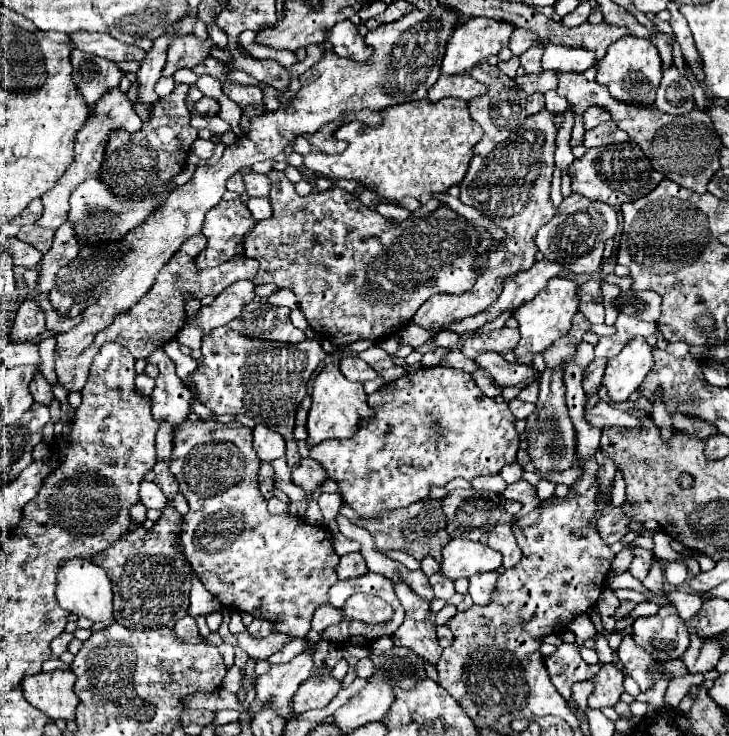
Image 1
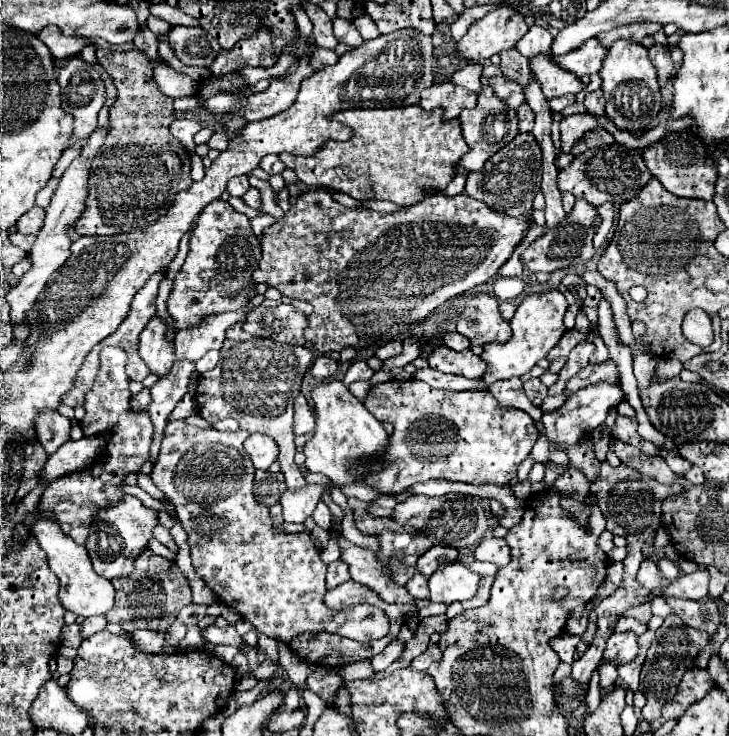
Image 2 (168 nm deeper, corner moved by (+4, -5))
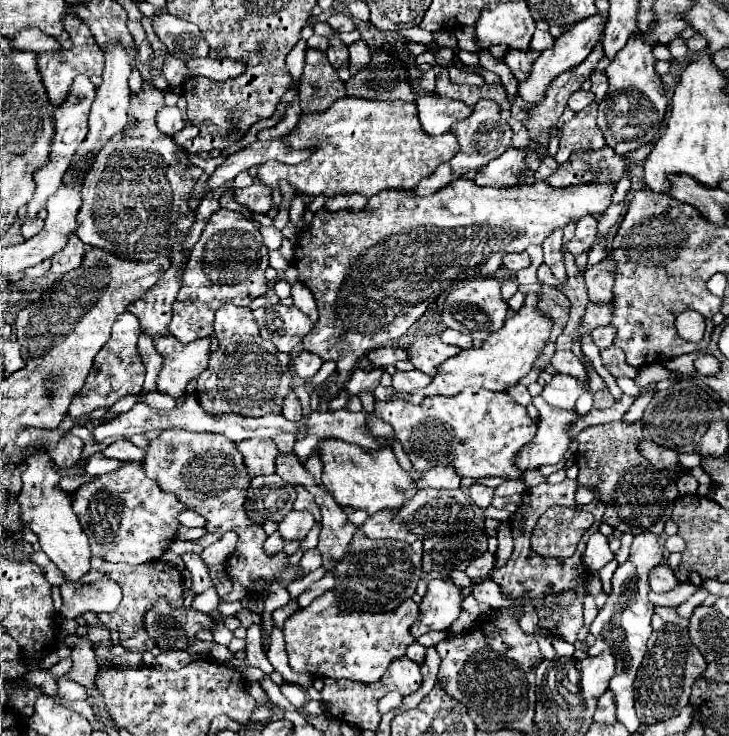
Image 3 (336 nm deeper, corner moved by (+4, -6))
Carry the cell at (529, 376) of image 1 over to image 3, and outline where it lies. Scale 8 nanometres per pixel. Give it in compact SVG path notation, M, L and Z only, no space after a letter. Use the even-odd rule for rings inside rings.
M420 337L408 347L408 359L414 363L418 371L424 371L430 377L438 375L438 365L442 365L446 359L456 357L462 349L454 345L446 345L440 341L440 337Z

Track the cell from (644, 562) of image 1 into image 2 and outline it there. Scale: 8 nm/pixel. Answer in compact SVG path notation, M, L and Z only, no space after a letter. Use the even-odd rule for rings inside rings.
M644 560L636 578L648 590L656 590L656 588L660 588L664 584L664 578L662 578L662 574L660 574L660 570L658 570L654 560Z

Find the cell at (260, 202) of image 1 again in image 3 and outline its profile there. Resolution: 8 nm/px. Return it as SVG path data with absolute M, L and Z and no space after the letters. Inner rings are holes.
M270 225L270 227L260 227L260 233L262 233L264 245L266 245L268 249L278 249L278 247L280 247L280 243L282 243L282 233L280 233L280 229L276 229L274 225Z

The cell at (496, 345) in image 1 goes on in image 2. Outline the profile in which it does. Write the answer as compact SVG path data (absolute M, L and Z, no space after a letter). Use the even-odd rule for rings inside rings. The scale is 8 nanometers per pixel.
M476 292L466 298L464 310L456 320L456 330L478 346L488 342L506 342L512 334L510 324L498 310L498 300L486 292Z

